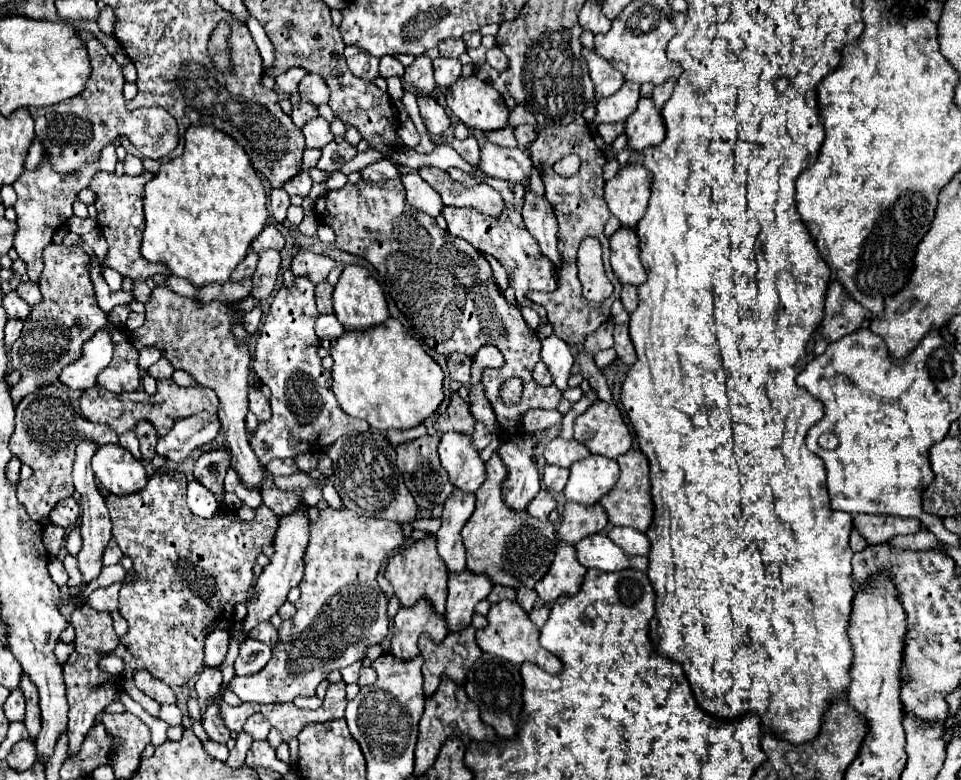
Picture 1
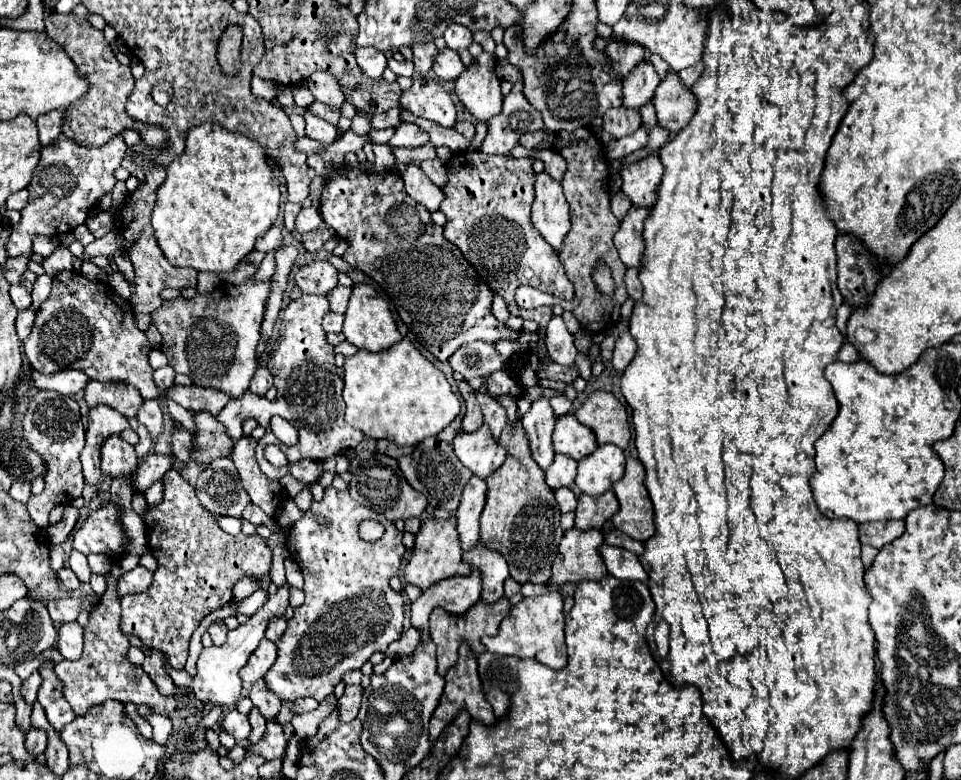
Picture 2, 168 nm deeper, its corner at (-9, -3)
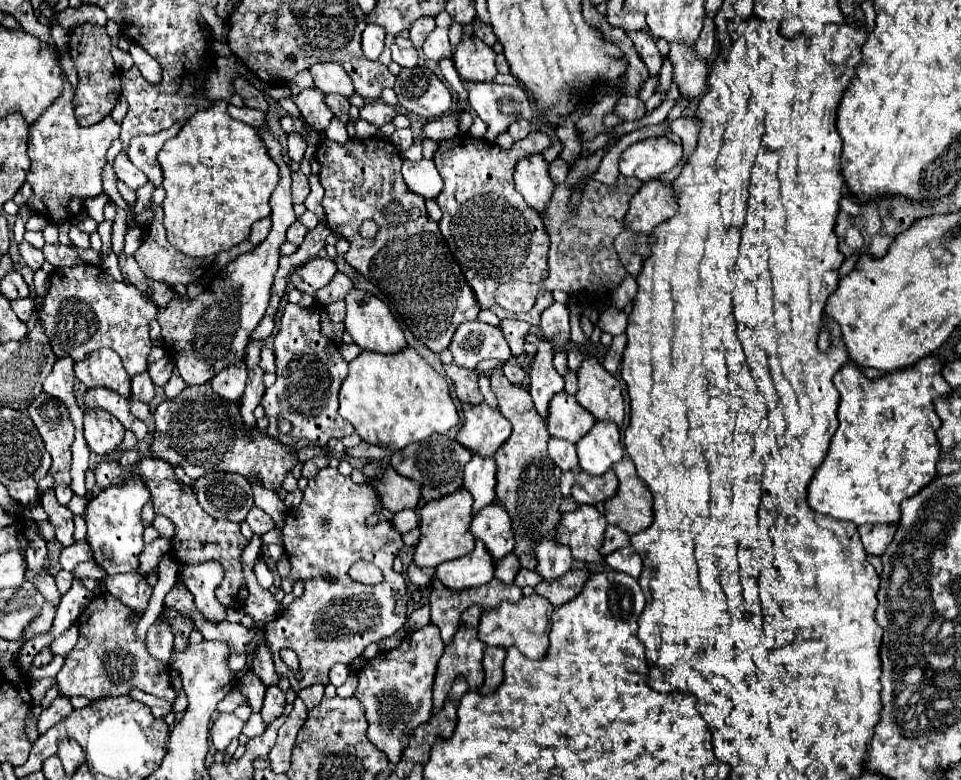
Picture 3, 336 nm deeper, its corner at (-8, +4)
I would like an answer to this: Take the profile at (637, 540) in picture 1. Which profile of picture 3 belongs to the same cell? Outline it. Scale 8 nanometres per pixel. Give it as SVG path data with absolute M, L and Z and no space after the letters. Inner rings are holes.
M607 526L599 552L601 552L603 556L607 556L607 554L611 554L611 552L615 552L615 550L627 546L627 544L629 544L629 536L623 534L621 528L617 528L617 526Z

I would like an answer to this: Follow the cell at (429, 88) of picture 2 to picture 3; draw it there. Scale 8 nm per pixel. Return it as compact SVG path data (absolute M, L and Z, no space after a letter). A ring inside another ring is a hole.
M401 68L393 90L409 114L429 120L445 116L453 106L451 92L429 68Z

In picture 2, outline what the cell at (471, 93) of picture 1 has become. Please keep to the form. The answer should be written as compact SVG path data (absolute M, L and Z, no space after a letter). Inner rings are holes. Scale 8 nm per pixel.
M482 53L476 57L474 65L456 79L454 91L474 119L488 123L492 117L500 115L504 95L500 91L500 81L494 75L494 55Z

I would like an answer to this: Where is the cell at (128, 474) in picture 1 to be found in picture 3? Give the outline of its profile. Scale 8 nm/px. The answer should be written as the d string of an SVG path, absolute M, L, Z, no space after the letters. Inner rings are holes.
M83 408L83 412L87 446L97 454L109 454L111 450L115 450L125 436L123 424L119 424L119 420L113 414L101 408L93 408L89 412L87 408Z

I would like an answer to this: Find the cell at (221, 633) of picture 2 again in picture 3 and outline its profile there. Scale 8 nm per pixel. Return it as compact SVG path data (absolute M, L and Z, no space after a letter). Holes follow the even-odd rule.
M215 560L201 564L183 564L179 578L195 596L195 606L203 610L207 620L223 620L225 608L217 602L215 590L223 582L223 566Z

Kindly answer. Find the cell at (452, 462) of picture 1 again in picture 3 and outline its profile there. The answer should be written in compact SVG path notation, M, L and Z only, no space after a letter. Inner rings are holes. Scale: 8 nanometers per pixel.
M461 404L465 424L457 432L457 442L481 456L493 456L495 450L509 438L511 422L489 404Z

